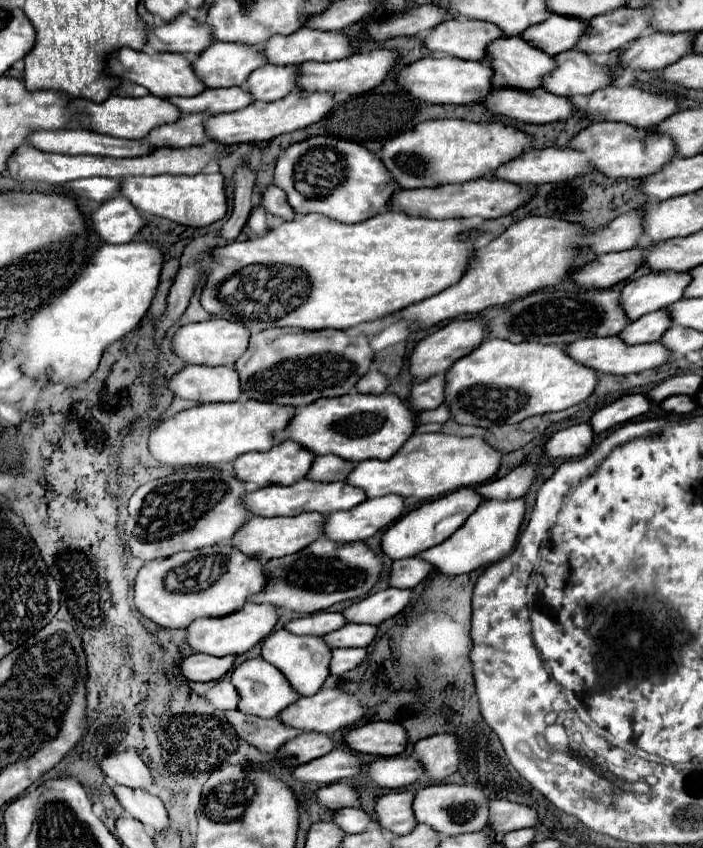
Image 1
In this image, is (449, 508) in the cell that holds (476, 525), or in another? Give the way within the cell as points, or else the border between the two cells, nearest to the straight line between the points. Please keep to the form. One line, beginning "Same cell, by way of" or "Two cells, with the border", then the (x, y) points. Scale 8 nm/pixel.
Two cells, with the border (434, 546), (446, 541), (448, 537), (451, 537), (462, 527), (483, 500)

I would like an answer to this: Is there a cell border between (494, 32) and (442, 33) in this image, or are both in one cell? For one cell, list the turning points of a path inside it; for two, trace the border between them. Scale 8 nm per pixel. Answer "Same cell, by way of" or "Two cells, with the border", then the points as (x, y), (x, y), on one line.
Same cell, by way of (485, 38)

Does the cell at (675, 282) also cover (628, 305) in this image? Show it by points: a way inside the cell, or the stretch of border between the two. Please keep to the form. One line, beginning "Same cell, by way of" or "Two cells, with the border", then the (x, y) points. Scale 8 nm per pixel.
Same cell, by way of (650, 289)

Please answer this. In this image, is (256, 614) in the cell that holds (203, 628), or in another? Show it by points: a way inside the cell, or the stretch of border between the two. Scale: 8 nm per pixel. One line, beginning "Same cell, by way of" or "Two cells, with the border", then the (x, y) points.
Same cell, by way of (230, 629)

